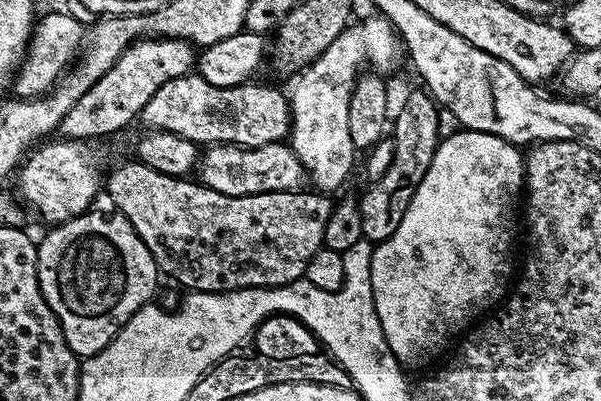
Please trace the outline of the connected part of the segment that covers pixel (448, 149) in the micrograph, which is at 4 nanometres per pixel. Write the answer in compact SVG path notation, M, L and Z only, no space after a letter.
M458 131L452 136L444 135L440 139L439 149L433 154L433 162L425 174L425 178L421 178L421 186L417 186L417 190L409 202L409 210L405 210L405 218L401 218L401 226L397 226L397 230L389 239L376 243L374 245L375 253L370 253L369 256L369 286L373 290L377 318L381 322L381 330L389 342L389 350L393 350L400 365L407 370L419 368L422 364L437 359L447 348L446 340L451 340L454 336L459 335L462 337L476 321L490 313L487 311L491 307L492 311L508 295L509 285L513 280L513 272L511 276L511 200L517 199L518 196L520 199L525 188L524 153L516 145L502 140L501 137L494 136L492 133Z

